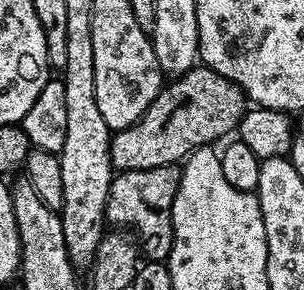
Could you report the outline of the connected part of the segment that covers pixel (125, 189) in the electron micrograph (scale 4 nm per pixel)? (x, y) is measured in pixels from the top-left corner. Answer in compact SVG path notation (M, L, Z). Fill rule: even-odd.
M162 166L121 170L111 180L106 221L112 227L133 232L142 253L153 262L166 262L171 250L171 205L179 187L179 175L175 166Z

